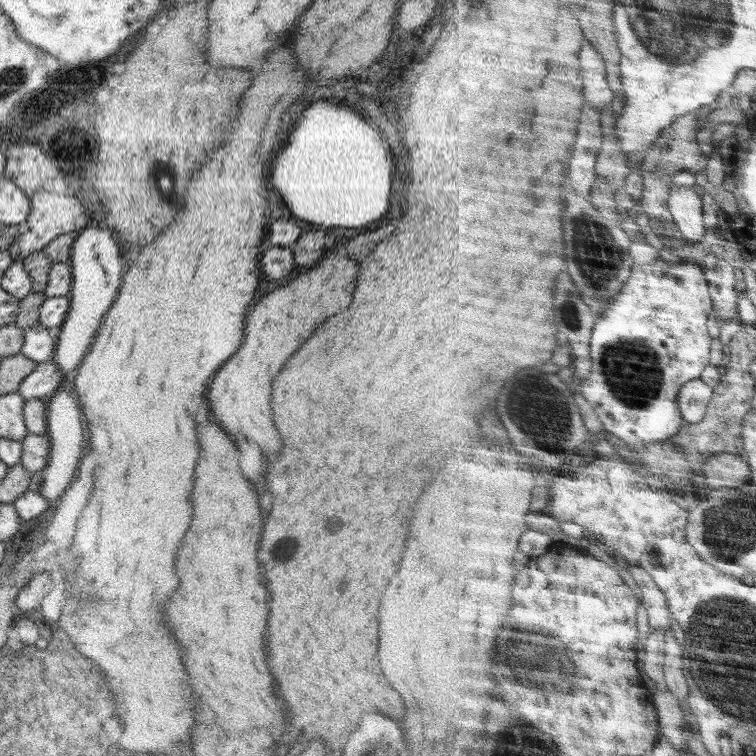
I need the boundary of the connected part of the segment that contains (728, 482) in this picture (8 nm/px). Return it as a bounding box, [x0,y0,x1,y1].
[706,453,752,488]

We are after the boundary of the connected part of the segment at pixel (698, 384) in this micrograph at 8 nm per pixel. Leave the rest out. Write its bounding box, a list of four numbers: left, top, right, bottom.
[679,379,715,426]

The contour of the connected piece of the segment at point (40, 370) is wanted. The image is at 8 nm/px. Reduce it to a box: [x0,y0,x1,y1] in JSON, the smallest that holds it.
[17,358,65,401]

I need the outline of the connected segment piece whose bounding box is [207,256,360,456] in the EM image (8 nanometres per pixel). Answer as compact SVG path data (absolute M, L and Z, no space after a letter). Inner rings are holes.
M342 256L342 290L336 296L324 296L324 272L336 268L330 266L328 260L322 259L322 272L312 272L310 278L304 278L302 288L298 282L290 290L274 290L266 298L262 298L252 312L245 316L244 340L234 354L213 374L208 385L207 398L210 403L211 418L226 432L240 432L248 436L248 440L256 442L260 450L268 456L280 452L280 434L272 422L270 410L270 394L272 380L284 362L312 336L312 332L322 324L328 316L342 312L352 302L354 290L360 270L356 260ZM318 274L318 280L316 280ZM272 362L272 370L270 370Z

